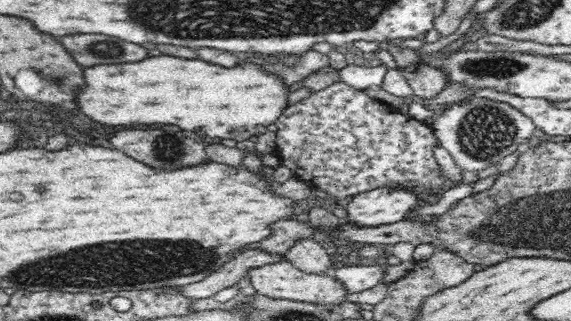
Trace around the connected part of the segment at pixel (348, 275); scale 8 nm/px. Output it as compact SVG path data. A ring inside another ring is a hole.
M347 265L333 268L330 273L346 288L348 294L356 294L382 283L384 266Z

